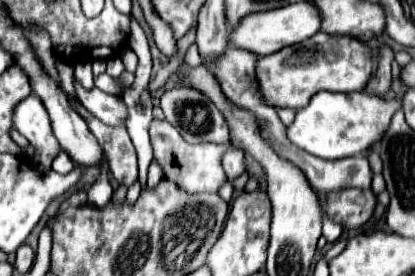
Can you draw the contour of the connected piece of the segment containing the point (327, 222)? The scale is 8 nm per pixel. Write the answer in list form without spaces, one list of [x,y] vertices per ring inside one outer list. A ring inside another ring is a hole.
[[[322,194],[320,196],[320,202],[322,202],[322,234],[324,234],[324,238],[328,240],[328,244],[332,244],[332,242],[336,242],[340,236],[342,236],[342,232],[344,232],[344,228],[342,228],[342,224],[338,224],[338,222],[334,222],[334,220],[330,220],[330,216],[326,214],[326,194]]]

